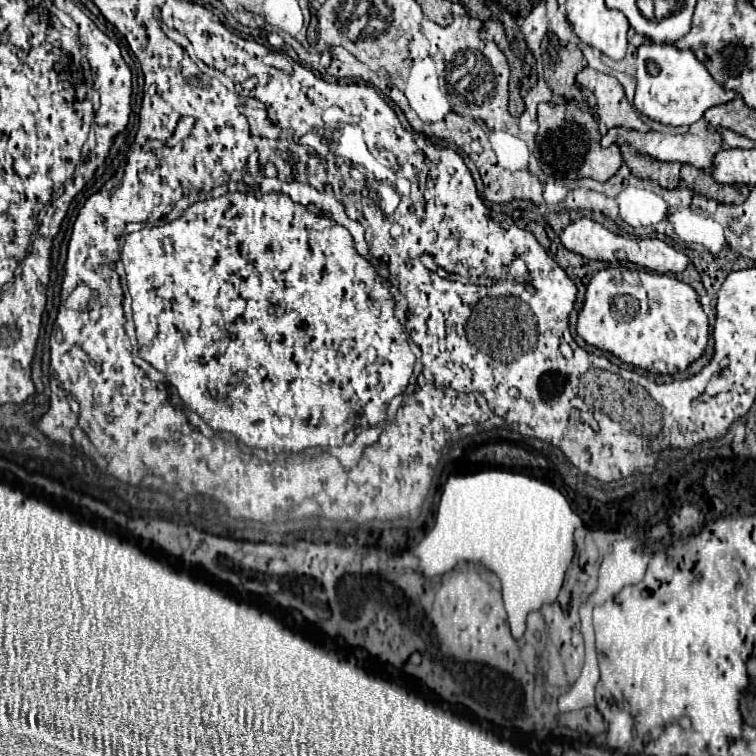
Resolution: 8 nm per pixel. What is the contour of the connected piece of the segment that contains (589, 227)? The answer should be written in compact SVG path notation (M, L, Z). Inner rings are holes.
M579 218L579 220L573 220L569 226L565 226L559 234L561 238L561 244L575 252L575 254L581 254L583 258L587 260L605 260L605 262L633 262L633 264L639 264L639 266L645 266L647 270L653 270L653 272L683 272L689 264L689 258L671 248L669 244L657 240L657 238L625 238L621 234L613 234L611 230L607 230L603 224L591 220L591 218Z

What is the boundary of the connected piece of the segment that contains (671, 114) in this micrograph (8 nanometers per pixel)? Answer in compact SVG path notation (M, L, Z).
M643 44L637 48L637 90L633 104L651 120L669 126L691 126L707 108L727 104L735 96L733 90L727 90L713 80L691 50L679 50L673 44Z

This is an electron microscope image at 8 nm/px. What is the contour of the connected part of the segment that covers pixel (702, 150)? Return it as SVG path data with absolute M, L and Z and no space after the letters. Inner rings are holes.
M611 128L605 136L603 136L603 146L609 144L617 144L621 146L623 142L631 144L633 148L637 148L637 152L647 154L655 160L663 160L663 162L681 162L681 164L691 164L695 168L701 170L711 170L711 160L715 158L715 152L721 150L723 146L723 138L721 132L713 132L713 130L705 130L701 134L663 134L663 132L637 132L637 130L629 130L629 128Z

